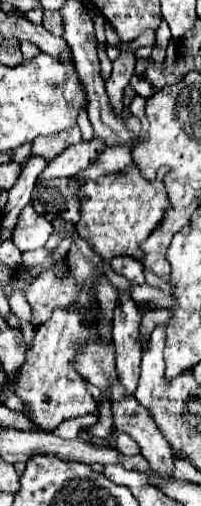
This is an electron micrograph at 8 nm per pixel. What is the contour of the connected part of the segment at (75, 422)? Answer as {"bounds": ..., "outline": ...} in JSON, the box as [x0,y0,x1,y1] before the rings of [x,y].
{"bounds":[53,414,99,439],"outline":[[[93,414],[79,416],[64,420],[53,433],[63,439],[74,439],[78,437],[81,428],[89,427],[98,422],[99,418]]]}

